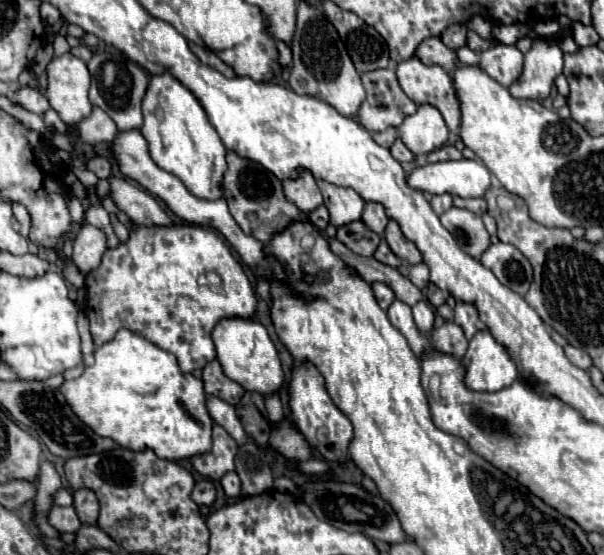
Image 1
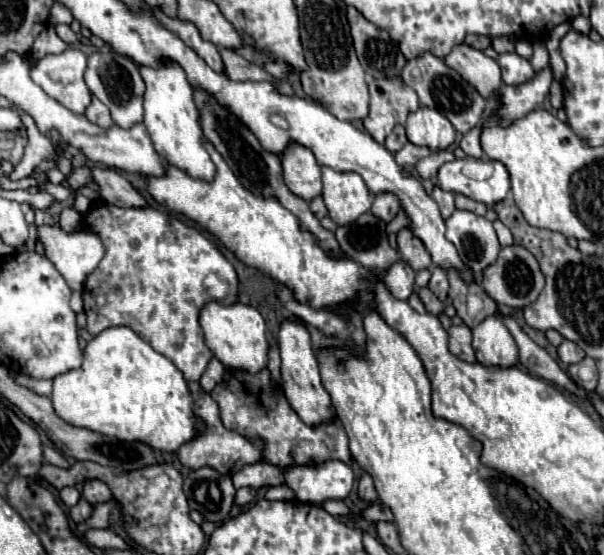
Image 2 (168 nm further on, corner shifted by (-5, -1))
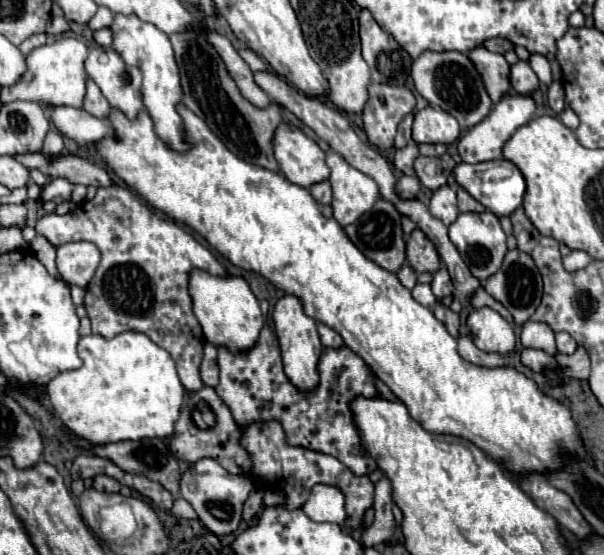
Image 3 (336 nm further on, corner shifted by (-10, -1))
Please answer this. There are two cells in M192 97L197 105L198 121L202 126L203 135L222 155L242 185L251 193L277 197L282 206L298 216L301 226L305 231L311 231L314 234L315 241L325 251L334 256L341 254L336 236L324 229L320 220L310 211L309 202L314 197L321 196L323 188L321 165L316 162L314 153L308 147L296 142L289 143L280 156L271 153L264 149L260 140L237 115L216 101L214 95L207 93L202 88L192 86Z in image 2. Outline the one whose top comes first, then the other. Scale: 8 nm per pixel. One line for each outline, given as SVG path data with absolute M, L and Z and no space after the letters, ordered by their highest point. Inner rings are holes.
M192 86L192 97L195 105L197 105L198 121L202 126L203 135L214 145L216 151L222 155L222 158L234 171L235 176L242 182L242 185L250 190L251 193L266 197L277 197L282 206L298 216L301 226L305 231L311 231L314 234L315 241L325 251L334 256L341 254L340 244L336 241L336 236L322 227L320 220L311 213L309 202L294 195L286 187L283 180L280 156L265 150L260 140L254 136L254 133L230 109L220 105L214 95L207 93L202 88Z
M296 142L289 143L280 155L283 180L291 193L306 202L322 194L321 165L308 147Z

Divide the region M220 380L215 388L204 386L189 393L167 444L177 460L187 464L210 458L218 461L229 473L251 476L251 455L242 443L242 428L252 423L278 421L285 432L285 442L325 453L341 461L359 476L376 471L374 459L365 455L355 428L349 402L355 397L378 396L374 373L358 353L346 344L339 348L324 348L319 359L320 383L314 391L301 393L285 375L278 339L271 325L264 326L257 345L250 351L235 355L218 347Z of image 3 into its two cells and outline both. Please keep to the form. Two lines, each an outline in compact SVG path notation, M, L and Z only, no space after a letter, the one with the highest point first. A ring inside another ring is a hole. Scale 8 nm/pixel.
M269 324L264 326L257 345L250 351L235 355L218 347L218 365L220 380L214 388L215 393L227 405L239 427L278 421L285 432L287 445L331 455L355 475L368 476L378 469L374 459L365 455L361 448L353 414L349 409L349 402L359 395L378 396L374 373L358 353L346 344L335 349L324 348L318 364L320 383L310 393L301 393L289 382L284 372L278 339Z
M204 386L187 395L179 420L175 423L174 433L168 438L167 444L175 458L182 459L187 464L210 458L218 461L229 473L251 476L253 463L249 451L242 443L242 428L235 423L231 411L217 396L213 387Z

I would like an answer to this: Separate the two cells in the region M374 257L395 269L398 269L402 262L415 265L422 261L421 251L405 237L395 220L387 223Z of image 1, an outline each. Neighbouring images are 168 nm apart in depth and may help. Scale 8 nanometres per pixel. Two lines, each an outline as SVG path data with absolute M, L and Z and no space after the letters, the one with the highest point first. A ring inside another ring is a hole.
M395 220L387 223L382 238L385 239L393 254L408 265L419 264L422 261L421 251L405 237Z
M381 237L379 246L374 255L375 259L379 262L389 265L392 268L398 269L402 264L402 260L393 254L393 251L387 245L387 242L384 238Z

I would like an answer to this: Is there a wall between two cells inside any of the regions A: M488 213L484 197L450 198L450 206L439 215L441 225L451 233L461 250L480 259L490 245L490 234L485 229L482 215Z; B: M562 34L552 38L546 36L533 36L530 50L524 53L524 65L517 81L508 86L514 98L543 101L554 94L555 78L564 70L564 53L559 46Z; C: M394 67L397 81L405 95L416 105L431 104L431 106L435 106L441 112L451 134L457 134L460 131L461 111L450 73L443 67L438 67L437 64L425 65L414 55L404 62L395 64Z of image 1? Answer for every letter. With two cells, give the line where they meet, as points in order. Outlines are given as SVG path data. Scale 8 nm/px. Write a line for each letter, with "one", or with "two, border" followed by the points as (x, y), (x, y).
A: two, border (450, 206), (463, 207), (481, 216)
B: one
C: one

